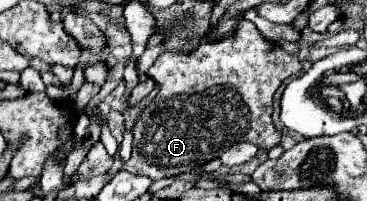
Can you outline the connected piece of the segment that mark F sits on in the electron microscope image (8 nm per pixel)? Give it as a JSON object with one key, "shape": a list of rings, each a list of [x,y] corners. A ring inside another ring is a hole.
{"shape":[[[245,19],[237,23],[237,29],[231,35],[199,45],[199,49],[189,55],[169,51],[159,55],[159,59],[147,71],[147,77],[157,81],[161,91],[155,101],[143,109],[139,121],[135,123],[133,153],[123,169],[133,175],[147,175],[153,181],[159,181],[173,175],[193,173],[207,161],[221,157],[233,143],[239,141],[249,141],[265,149],[279,145],[281,133],[271,123],[273,93],[285,79],[297,75],[299,69],[301,61],[297,55],[289,55],[285,49],[265,41],[255,23]]]}

